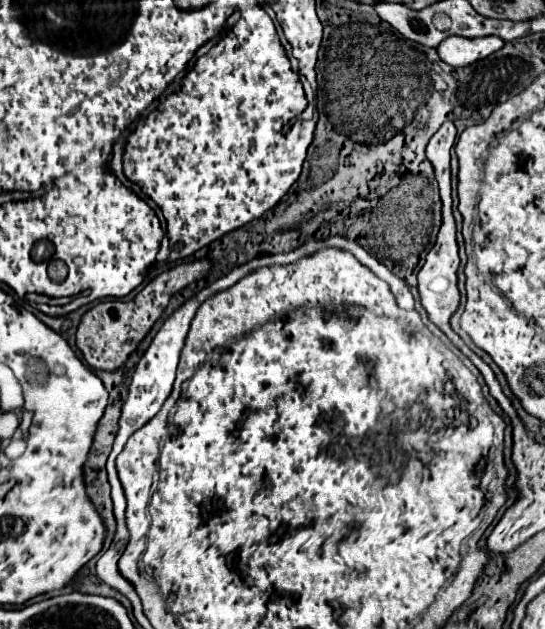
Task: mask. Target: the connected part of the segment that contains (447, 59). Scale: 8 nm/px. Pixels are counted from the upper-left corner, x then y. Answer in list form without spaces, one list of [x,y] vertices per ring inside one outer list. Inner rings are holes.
[[[448,37],[448,41],[440,43],[438,55],[444,63],[452,67],[466,67],[474,61],[486,59],[490,53],[504,47],[504,41],[500,37],[480,37],[480,39],[460,39],[460,37]]]

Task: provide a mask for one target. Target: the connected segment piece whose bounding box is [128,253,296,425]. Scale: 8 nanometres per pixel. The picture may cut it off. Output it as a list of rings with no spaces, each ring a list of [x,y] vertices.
[[[278,253],[278,255],[262,255],[262,257],[256,257],[236,269],[232,269],[228,275],[216,279],[214,283],[210,283],[208,287],[204,287],[202,291],[198,291],[194,297],[190,297],[180,309],[176,309],[166,321],[164,325],[160,327],[160,331],[156,333],[156,337],[152,339],[150,347],[144,351],[144,355],[140,357],[136,369],[134,369],[134,375],[132,375],[132,381],[128,385],[128,391],[138,391],[138,407],[144,407],[144,425],[160,411],[160,407],[164,405],[164,401],[168,399],[170,391],[172,391],[172,383],[174,383],[174,375],[176,375],[176,367],[178,367],[178,359],[180,359],[180,349],[182,349],[182,343],[184,343],[184,337],[190,329],[190,321],[194,319],[198,307],[204,303],[204,299],[212,297],[214,293],[222,291],[222,289],[228,289],[230,285],[234,285],[236,281],[240,281],[244,275],[248,275],[250,271],[258,269],[258,267],[264,267],[264,265],[286,265],[286,263],[292,263],[296,261],[296,253]]]

